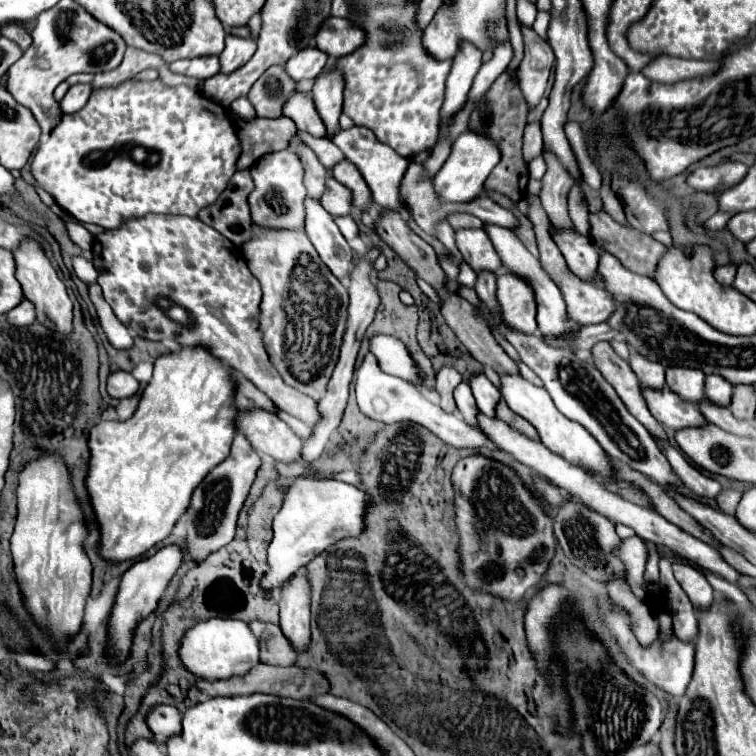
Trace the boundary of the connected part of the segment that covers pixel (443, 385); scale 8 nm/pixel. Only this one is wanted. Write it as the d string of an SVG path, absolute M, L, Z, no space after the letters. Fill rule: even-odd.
M441 366L437 370L437 392L439 392L439 406L445 412L453 412L455 410L455 400L453 400L453 378L455 378L455 386L463 380L463 376L453 368L453 366Z

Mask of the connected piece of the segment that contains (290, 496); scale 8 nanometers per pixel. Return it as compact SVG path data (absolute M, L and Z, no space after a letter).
M297 478L283 498L283 506L273 518L273 540L267 548L269 570L261 578L261 590L273 594L281 590L303 566L307 566L325 548L345 536L357 536L363 528L365 504L369 496L353 484L337 480Z

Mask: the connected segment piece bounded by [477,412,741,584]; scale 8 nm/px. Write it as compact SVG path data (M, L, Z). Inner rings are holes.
M481 412L477 414L477 428L479 428L497 448L501 448L501 450L513 454L519 462L523 462L525 466L533 468L533 470L535 470L539 476L543 476L547 482L551 482L553 486L557 486L557 488L569 492L573 498L581 500L583 504L587 504L587 506L593 508L595 512L603 514L603 516L605 516L607 520L611 520L613 524L629 526L629 528L635 530L635 534L637 534L639 538L643 538L643 540L647 540L647 542L653 542L653 544L659 544L659 546L667 546L669 550L673 550L673 552L677 552L679 556L683 556L683 558L687 558L687 560L699 564L701 568L707 568L707 570L711 570L711 572L723 576L723 578L729 580L731 584L737 584L737 578L739 578L741 574L739 574L735 568L731 568L731 566L719 556L719 552L717 552L711 544L705 544L705 542L693 538L693 536L687 534L685 530L681 530L681 528L677 528L675 524L667 522L659 512L649 510L649 508L645 508L645 506L637 506L637 504L633 504L631 500L625 500L625 498L617 496L615 492L609 492L603 484L599 484L597 480L593 480L593 476L587 476L587 472L581 470L577 464L567 462L563 456L559 456L559 454L551 452L549 448L545 448L543 442L531 440L531 438L527 438L525 434L517 432L513 426L505 424L503 420L489 418L489 416L481 414Z

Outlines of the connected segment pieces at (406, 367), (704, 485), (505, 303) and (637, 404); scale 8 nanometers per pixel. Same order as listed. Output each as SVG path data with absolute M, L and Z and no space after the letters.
M375 334L369 338L369 352L377 358L377 364L383 372L403 378L417 388L423 386L423 376L421 376L415 360L407 352L405 344L399 338Z
M663 442L661 452L667 456L671 468L681 476L681 480L685 480L685 484L689 484L689 488L693 488L693 492L697 492L701 496L717 496L721 492L721 484L717 480L701 474L693 464L689 464L681 450L673 448L669 442Z
M505 272L497 278L497 300L501 304L501 314L505 316L505 324L513 324L513 328L521 328L521 332L533 334L537 330L535 324L535 296L529 282L513 272Z
M609 342L595 344L591 354L593 354L593 364L605 376L605 380L615 388L617 396L623 400L627 410L637 420L641 420L641 424L651 434L661 436L661 440L665 440L667 436L663 432L663 426L657 420L653 420L651 412L645 408L645 400L641 396L641 386L639 386L639 380L637 380L635 372L631 370L631 366L615 354L615 350L611 348Z

